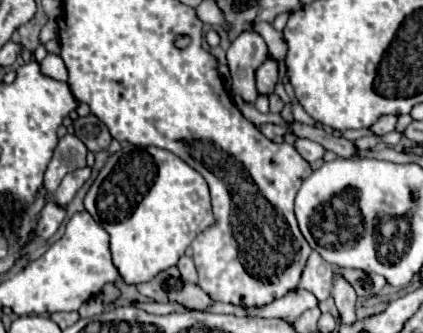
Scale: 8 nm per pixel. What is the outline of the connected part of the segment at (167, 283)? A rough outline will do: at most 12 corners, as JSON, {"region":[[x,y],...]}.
{"region":[[176,266],[136,288],[154,302],[188,310],[214,304],[198,284],[182,280]]}

